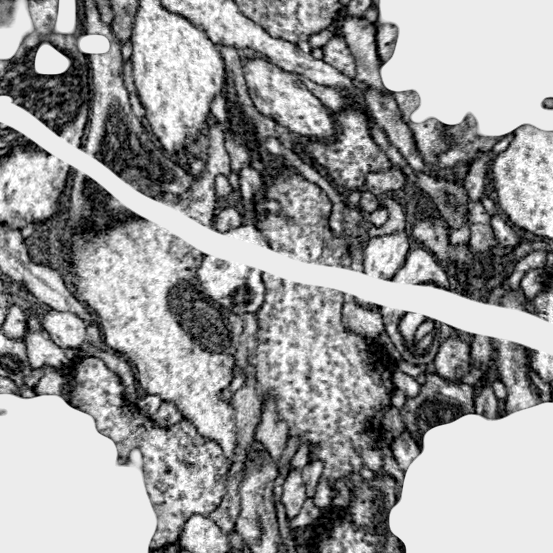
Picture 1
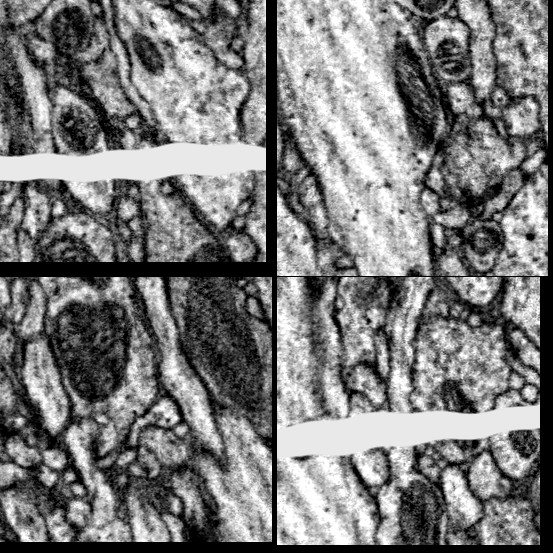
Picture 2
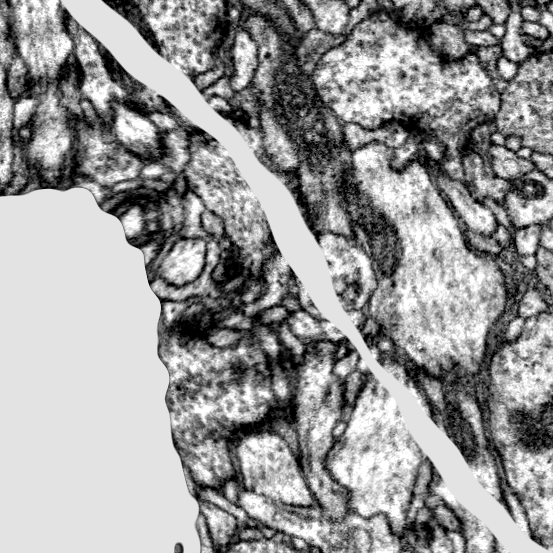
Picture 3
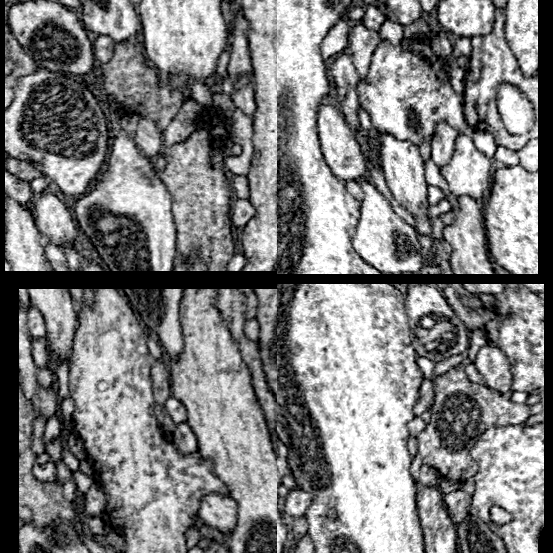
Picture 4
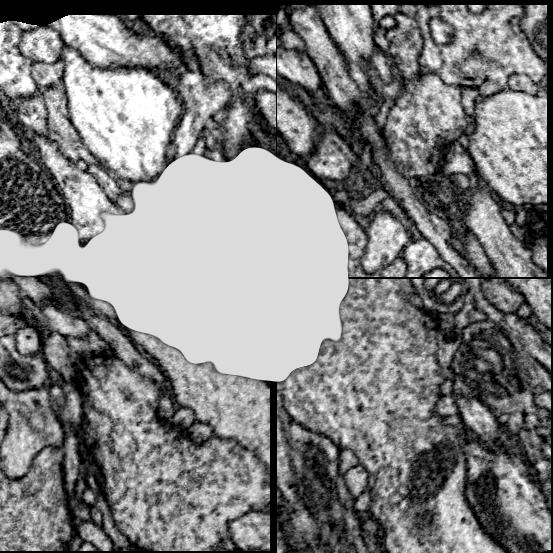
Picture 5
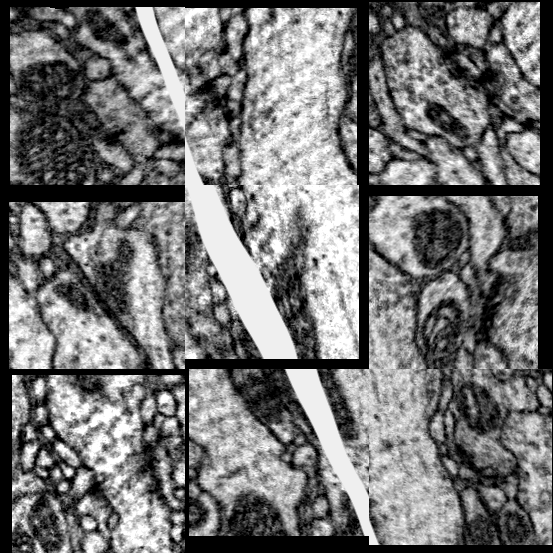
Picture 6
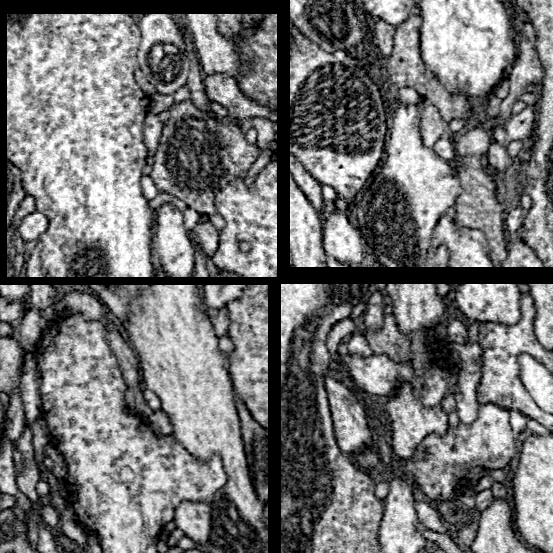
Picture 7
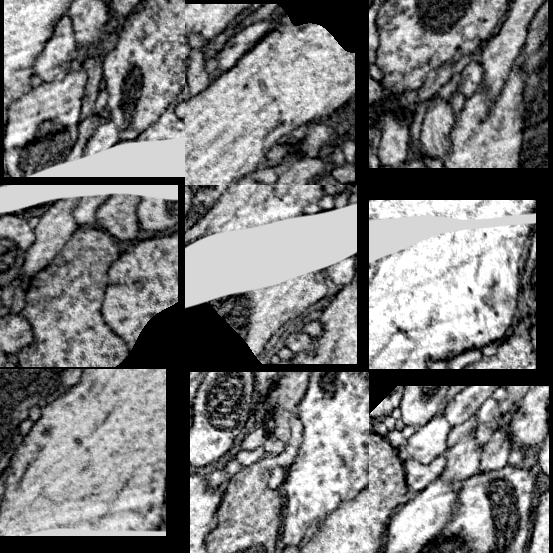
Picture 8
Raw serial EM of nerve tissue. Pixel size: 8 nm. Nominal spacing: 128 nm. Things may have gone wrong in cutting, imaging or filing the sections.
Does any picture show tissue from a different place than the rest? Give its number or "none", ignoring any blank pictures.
none

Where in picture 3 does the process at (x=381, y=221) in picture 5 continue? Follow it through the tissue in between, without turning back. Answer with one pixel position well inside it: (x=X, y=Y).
(x=183, y=262)

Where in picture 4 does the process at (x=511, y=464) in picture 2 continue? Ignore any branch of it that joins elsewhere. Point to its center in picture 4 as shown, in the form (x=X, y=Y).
(x=467, y=172)

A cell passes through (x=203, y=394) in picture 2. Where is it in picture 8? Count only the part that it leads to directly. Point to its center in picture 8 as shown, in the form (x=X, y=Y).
(x=197, y=501)

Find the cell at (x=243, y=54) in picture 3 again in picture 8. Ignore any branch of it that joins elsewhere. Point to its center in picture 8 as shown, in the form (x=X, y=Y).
(x=341, y=271)

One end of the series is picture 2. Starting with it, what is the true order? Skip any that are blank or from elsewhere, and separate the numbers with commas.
2, 8, 6, 4, 7, 5, 1, 3

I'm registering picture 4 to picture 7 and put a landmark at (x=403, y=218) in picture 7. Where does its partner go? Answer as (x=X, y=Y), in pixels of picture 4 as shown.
(x=120, y=213)

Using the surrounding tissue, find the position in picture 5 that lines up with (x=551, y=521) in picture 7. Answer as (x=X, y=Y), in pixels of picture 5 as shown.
(x=526, y=174)

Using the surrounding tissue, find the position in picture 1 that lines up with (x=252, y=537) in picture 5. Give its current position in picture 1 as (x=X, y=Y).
(x=194, y=538)

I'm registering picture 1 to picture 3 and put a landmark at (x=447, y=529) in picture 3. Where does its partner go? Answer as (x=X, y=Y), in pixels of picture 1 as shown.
(x=108, y=3)

